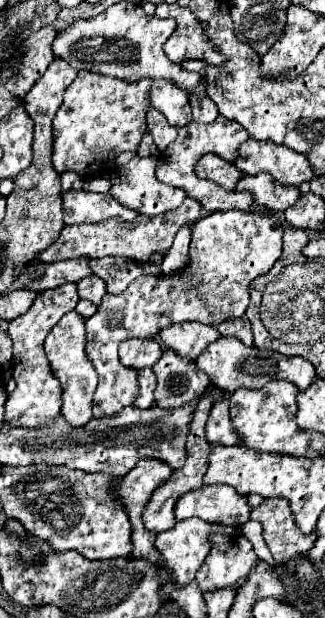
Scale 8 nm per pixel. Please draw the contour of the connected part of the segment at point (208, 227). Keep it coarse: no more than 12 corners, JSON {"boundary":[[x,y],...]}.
{"boundary":[[259,212],[192,226],[190,262],[136,278],[86,320],[94,418],[130,406],[118,346],[172,322],[242,318],[284,228]]}

